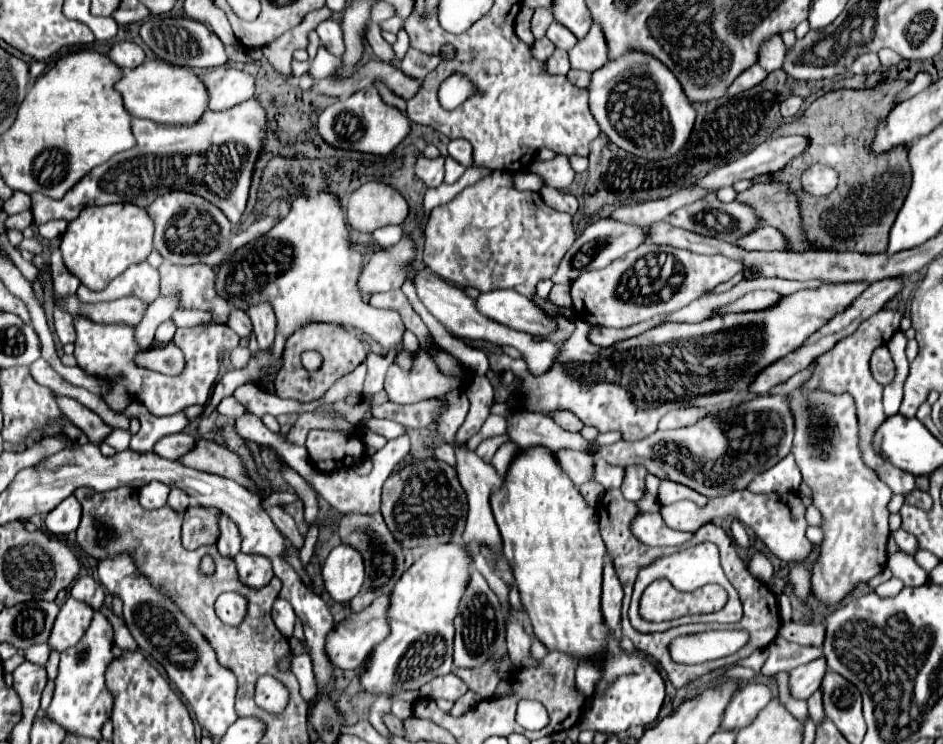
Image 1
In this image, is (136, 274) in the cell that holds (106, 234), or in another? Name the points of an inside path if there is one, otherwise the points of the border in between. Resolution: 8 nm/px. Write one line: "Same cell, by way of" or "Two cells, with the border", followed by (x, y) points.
Two cells, with the border (80, 285), (87, 286), (87, 289), (91, 291), (103, 291), (115, 277), (124, 273), (131, 265), (144, 263), (147, 260)

